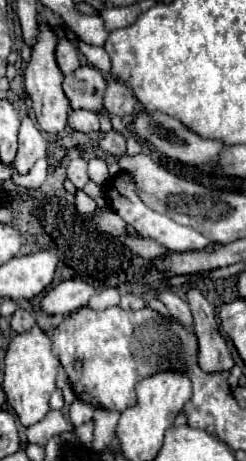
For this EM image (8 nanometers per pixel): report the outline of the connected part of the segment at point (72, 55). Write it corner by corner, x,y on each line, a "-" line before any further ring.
61,38
59,40
55,56
57,56
57,64
59,64
63,74
71,74
81,66
81,58
79,58
77,46
69,38

